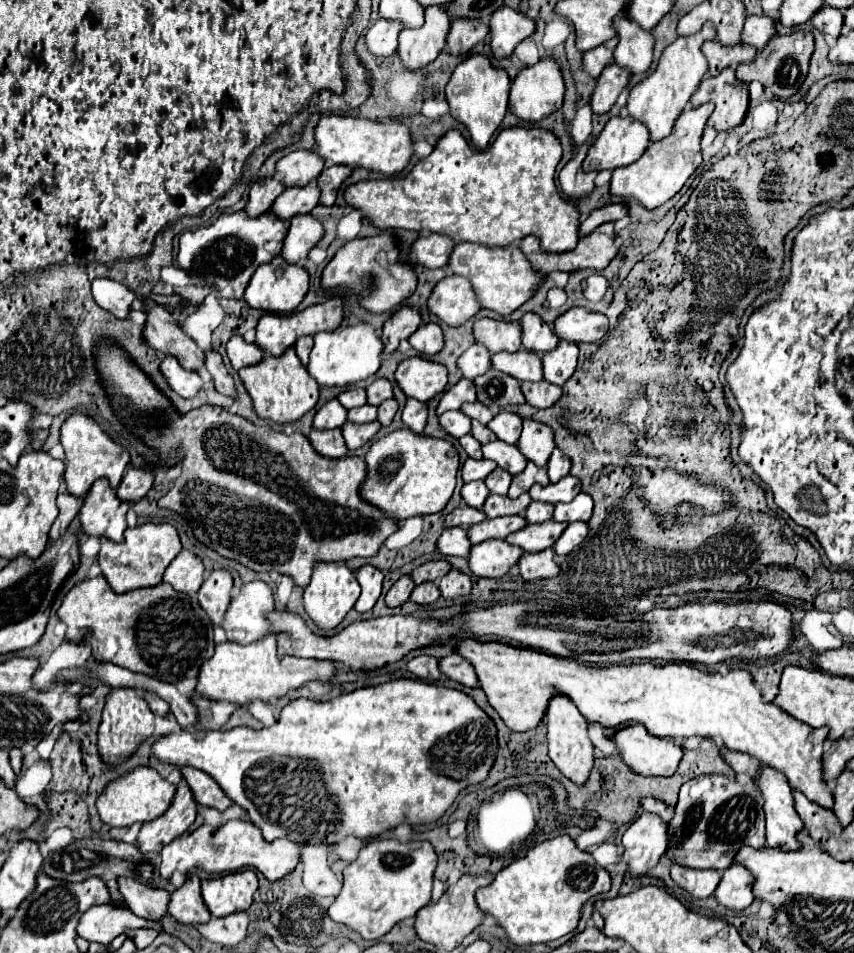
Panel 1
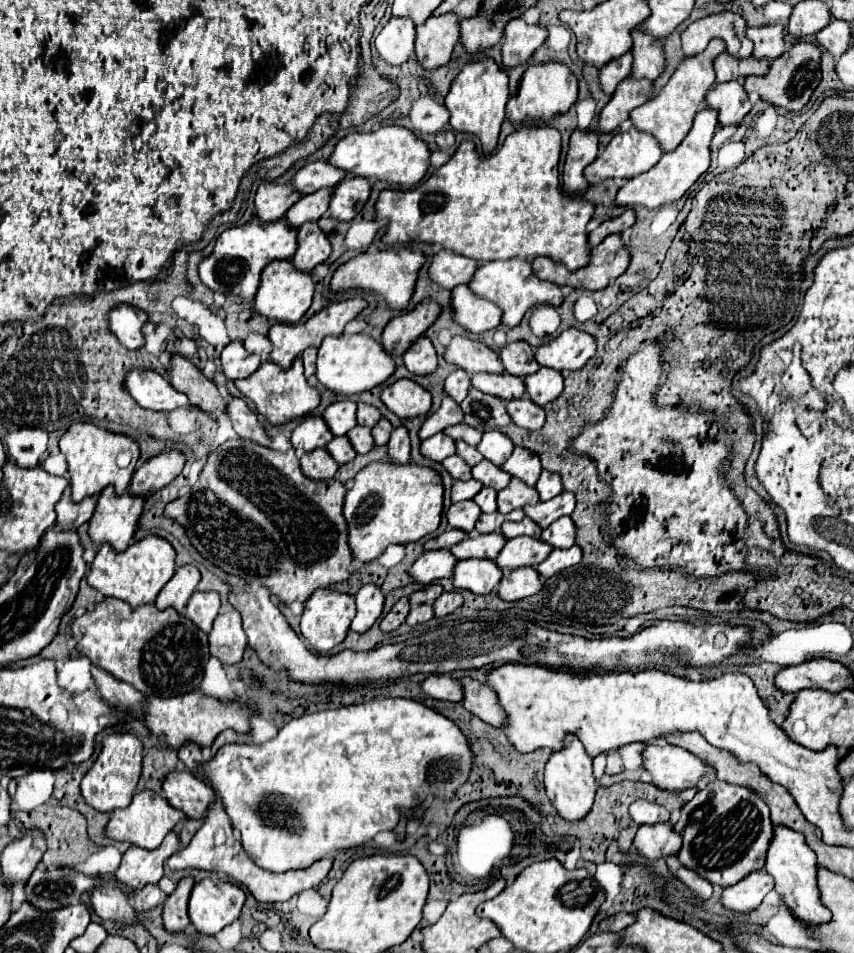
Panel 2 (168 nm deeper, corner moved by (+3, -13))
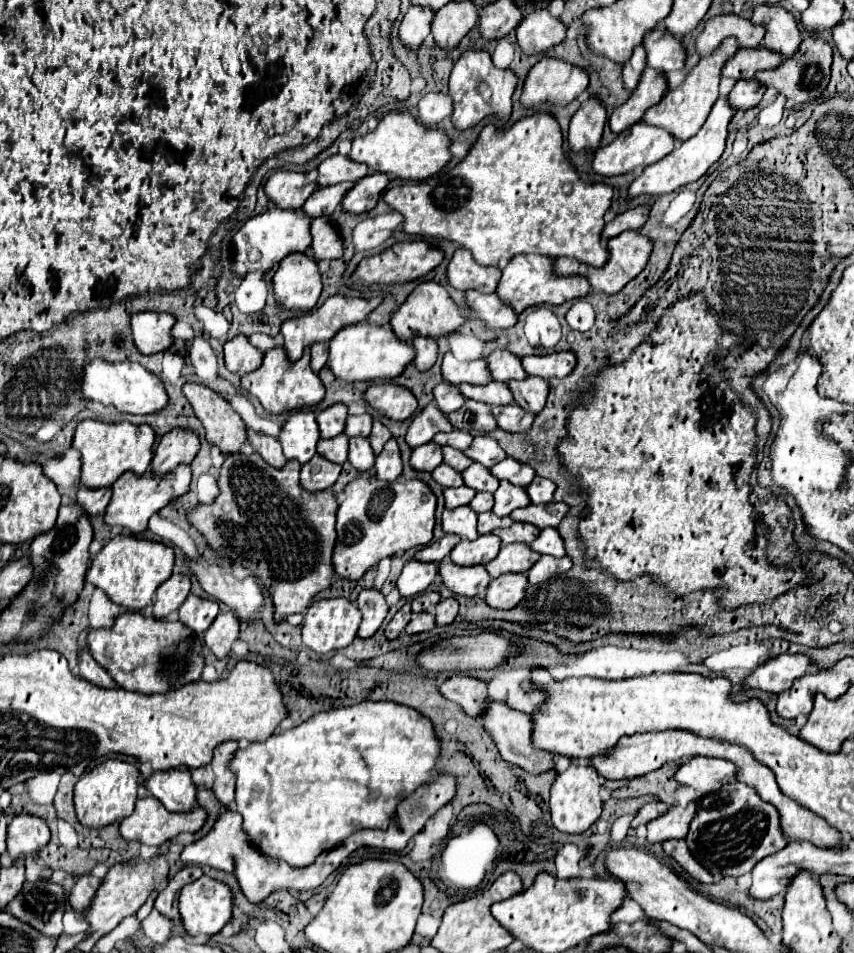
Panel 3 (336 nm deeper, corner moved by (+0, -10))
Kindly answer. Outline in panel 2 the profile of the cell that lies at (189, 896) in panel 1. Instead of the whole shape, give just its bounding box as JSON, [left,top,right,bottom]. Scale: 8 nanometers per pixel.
[163,877,193,933]

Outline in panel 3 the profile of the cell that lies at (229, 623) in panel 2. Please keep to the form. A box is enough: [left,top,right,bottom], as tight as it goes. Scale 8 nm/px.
[204,612,240,658]

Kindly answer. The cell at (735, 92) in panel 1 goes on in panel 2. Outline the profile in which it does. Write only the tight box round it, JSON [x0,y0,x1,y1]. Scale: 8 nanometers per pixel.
[705,81,751,127]

